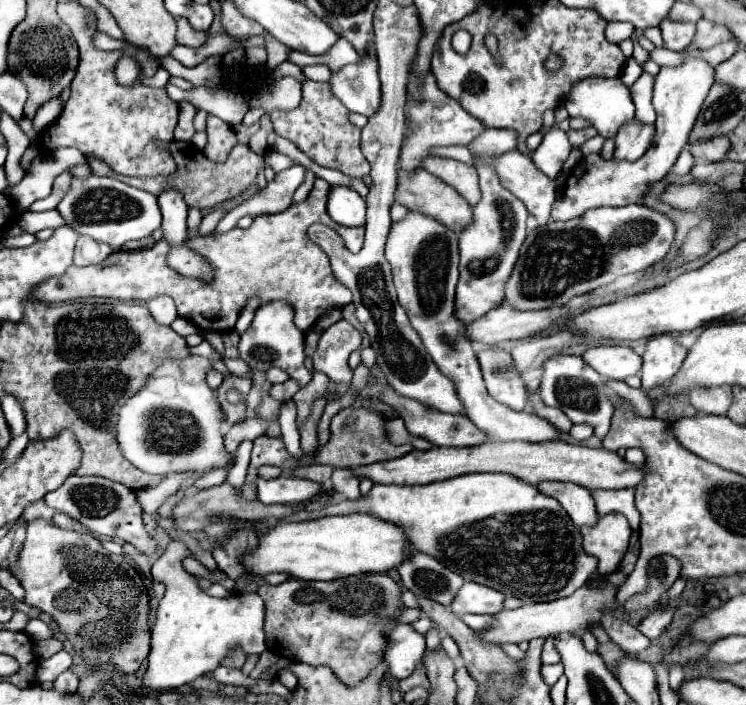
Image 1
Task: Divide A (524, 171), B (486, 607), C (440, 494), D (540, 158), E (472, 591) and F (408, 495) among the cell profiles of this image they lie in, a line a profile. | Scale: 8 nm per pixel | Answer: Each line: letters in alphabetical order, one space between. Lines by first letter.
A
B E
C F
D

